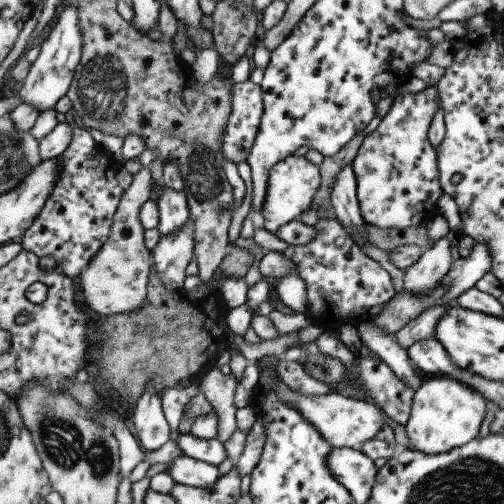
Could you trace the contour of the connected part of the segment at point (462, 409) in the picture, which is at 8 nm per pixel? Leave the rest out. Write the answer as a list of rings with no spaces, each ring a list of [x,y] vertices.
[[[441,375],[427,377],[419,388],[414,390],[409,418],[404,424],[408,448],[435,455],[463,446],[478,436],[488,406],[489,403],[481,394],[473,392],[473,388],[461,380]]]

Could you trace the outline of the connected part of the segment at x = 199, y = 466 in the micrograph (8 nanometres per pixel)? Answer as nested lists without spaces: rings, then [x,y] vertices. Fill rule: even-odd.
[[[181,455],[167,464],[166,470],[176,483],[191,487],[213,488],[222,475],[219,467]]]

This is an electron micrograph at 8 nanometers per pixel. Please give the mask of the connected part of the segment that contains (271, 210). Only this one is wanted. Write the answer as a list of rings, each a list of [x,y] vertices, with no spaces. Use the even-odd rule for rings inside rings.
[[[293,155],[279,162],[270,173],[267,198],[261,210],[264,228],[270,233],[277,234],[282,226],[299,219],[299,216],[310,208],[311,200],[314,200],[320,183],[321,173],[318,167],[309,163],[307,158]]]

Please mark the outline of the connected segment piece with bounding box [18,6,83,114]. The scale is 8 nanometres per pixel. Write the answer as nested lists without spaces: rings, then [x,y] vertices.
[[[66,6],[54,27],[50,26],[46,37],[40,46],[40,54],[33,63],[29,76],[23,81],[18,92],[19,98],[25,104],[31,104],[39,110],[39,114],[46,110],[55,110],[55,104],[67,95],[75,80],[75,72],[81,63],[83,54],[83,32],[81,32],[81,18],[78,6]]]

